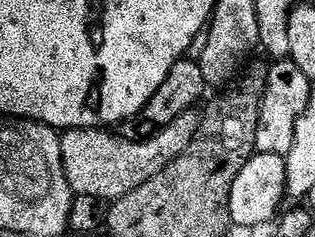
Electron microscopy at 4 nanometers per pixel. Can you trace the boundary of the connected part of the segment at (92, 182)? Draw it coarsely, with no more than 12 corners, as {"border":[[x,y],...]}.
{"border":[[200,113],[148,140],[102,128],[60,135],[75,196],[114,202],[185,150]]}

